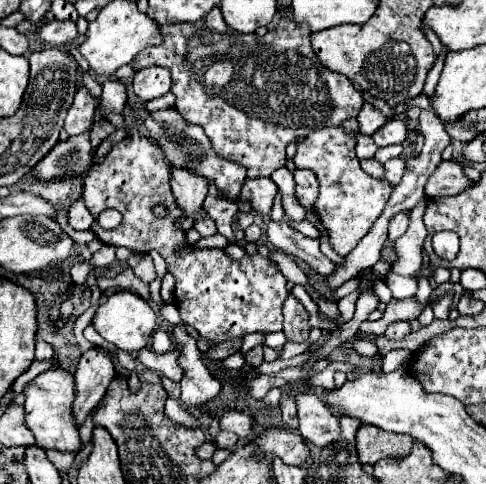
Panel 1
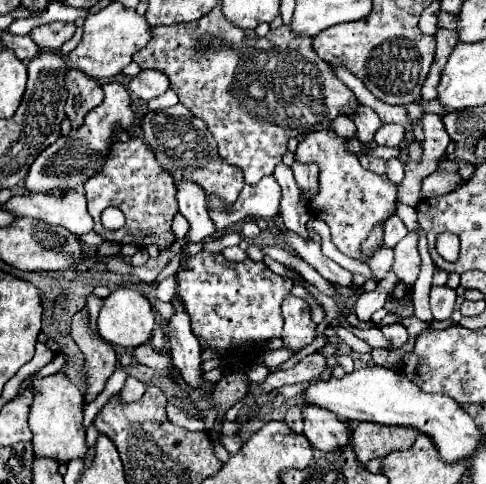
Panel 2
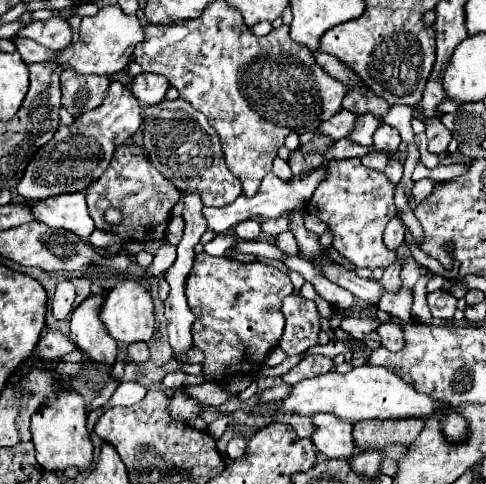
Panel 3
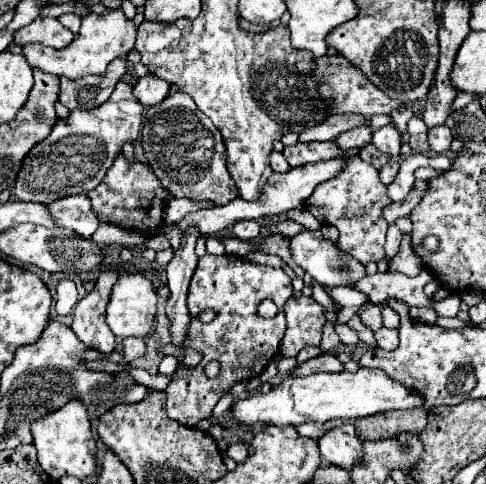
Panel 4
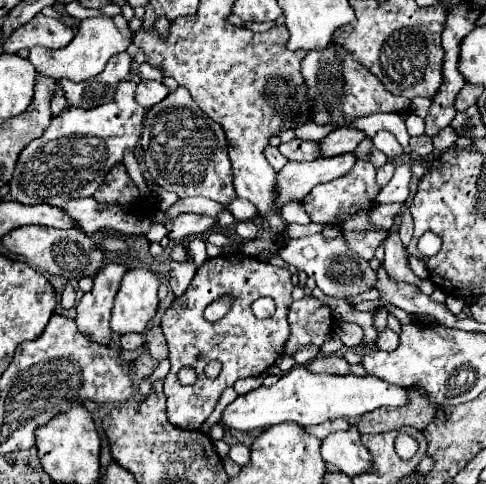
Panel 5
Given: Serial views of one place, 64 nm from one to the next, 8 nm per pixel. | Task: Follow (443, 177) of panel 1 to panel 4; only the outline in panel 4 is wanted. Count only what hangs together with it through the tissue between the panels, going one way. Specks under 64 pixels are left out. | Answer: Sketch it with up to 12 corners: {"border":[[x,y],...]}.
{"border":[[428,182],[414,184],[402,204],[392,202],[382,210],[384,220],[392,224],[396,218],[408,216]]}

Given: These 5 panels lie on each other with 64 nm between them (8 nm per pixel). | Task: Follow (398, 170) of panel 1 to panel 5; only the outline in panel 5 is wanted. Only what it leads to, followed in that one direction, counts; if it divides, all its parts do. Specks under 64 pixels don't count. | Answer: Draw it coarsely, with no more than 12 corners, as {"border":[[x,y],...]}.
{"border":[[386,162],[376,170],[376,184],[386,186],[394,174],[394,166]]}

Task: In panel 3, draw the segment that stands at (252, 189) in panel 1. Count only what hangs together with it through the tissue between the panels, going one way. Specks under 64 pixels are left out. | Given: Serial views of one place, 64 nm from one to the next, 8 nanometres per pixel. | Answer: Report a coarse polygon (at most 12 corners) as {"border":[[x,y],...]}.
{"border":[[324,166],[282,180],[264,176],[260,192],[222,208],[202,208],[222,234],[250,218],[302,208],[328,176]]}

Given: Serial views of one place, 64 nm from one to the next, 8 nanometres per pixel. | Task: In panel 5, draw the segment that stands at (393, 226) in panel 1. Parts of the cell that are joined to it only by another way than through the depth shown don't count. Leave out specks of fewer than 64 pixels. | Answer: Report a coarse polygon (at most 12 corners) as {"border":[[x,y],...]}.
{"border":[[398,234],[388,236],[384,270],[396,282],[432,294],[436,286],[416,276]]}

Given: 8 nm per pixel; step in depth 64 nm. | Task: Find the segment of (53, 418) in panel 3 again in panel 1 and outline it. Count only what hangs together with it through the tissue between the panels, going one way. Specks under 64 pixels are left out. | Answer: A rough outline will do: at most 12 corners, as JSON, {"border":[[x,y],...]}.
{"border":[[46,370],[26,384],[26,426],[42,450],[76,452],[74,378]]}

